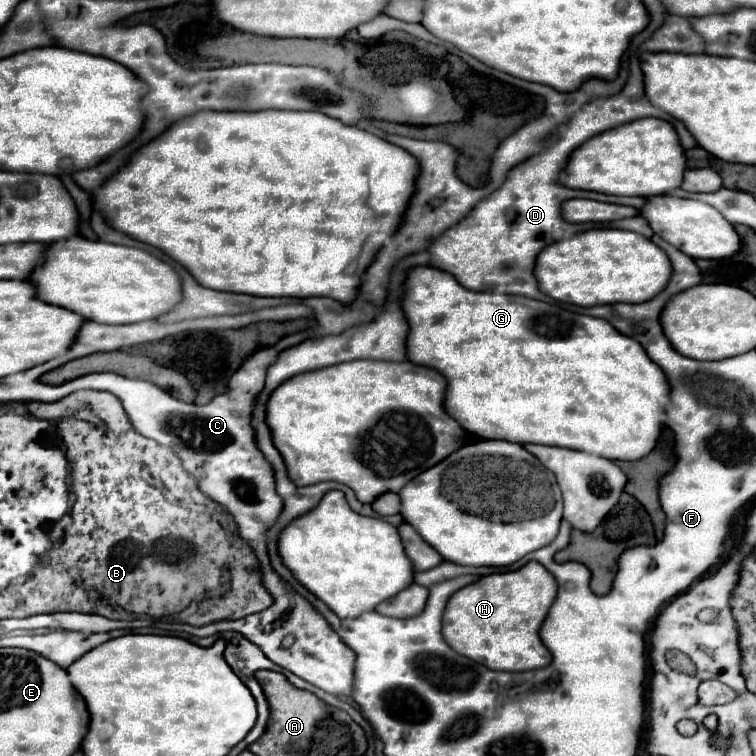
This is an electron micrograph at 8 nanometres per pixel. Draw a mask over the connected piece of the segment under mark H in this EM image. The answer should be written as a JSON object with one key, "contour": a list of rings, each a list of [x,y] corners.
{"contour":[[[529,561],[527,565],[523,565],[517,571],[485,575],[485,577],[477,579],[475,583],[455,591],[449,597],[447,607],[443,611],[443,639],[459,655],[465,655],[465,657],[469,657],[469,659],[493,669],[493,671],[531,671],[531,669],[541,669],[541,667],[549,665],[551,653],[541,643],[539,627],[541,627],[543,619],[547,617],[547,611],[553,605],[555,595],[557,595],[557,581],[537,561]]]}

